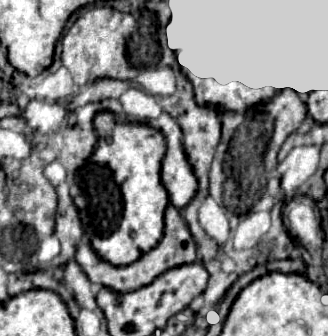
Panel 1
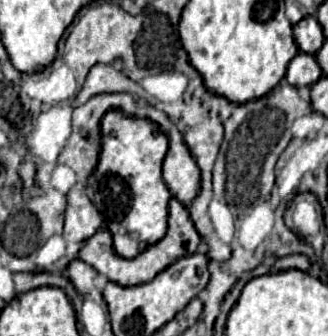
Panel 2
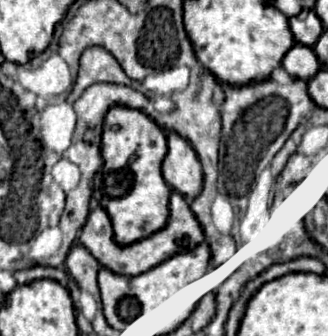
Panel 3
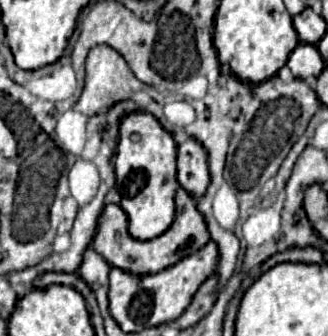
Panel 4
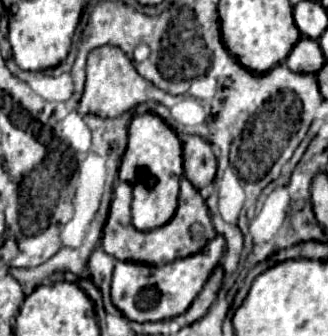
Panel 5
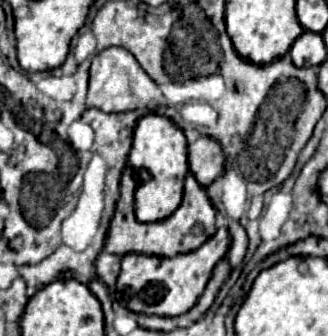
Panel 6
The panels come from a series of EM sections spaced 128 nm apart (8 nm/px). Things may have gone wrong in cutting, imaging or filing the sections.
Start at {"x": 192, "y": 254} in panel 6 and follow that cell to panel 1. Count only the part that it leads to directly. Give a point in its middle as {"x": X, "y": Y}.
{"x": 133, "y": 317}

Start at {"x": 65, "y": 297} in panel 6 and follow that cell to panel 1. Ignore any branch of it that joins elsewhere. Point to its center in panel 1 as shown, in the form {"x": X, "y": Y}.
{"x": 35, "y": 333}

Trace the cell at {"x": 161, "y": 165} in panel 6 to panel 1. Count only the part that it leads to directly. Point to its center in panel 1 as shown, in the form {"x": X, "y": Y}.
{"x": 123, "y": 202}

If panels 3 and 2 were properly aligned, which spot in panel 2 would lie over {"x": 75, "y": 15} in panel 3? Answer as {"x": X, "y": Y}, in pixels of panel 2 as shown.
{"x": 82, "y": 22}

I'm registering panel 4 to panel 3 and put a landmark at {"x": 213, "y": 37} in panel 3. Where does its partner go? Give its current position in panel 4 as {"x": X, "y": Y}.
{"x": 226, "y": 49}

